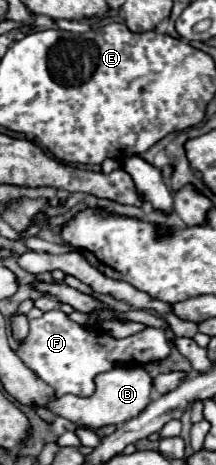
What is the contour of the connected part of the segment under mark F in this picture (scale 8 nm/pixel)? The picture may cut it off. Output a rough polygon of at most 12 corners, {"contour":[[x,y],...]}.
{"contour":[[53,309],[19,359],[57,395],[89,397],[117,365],[167,359],[157,327],[111,339]]}

